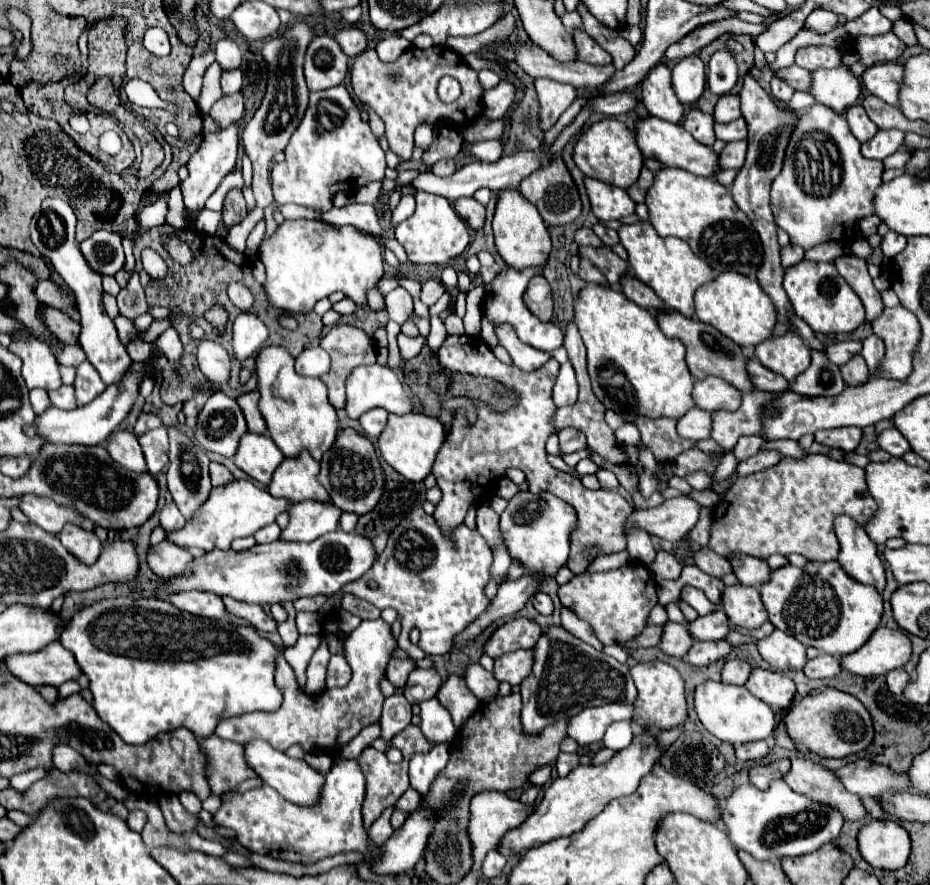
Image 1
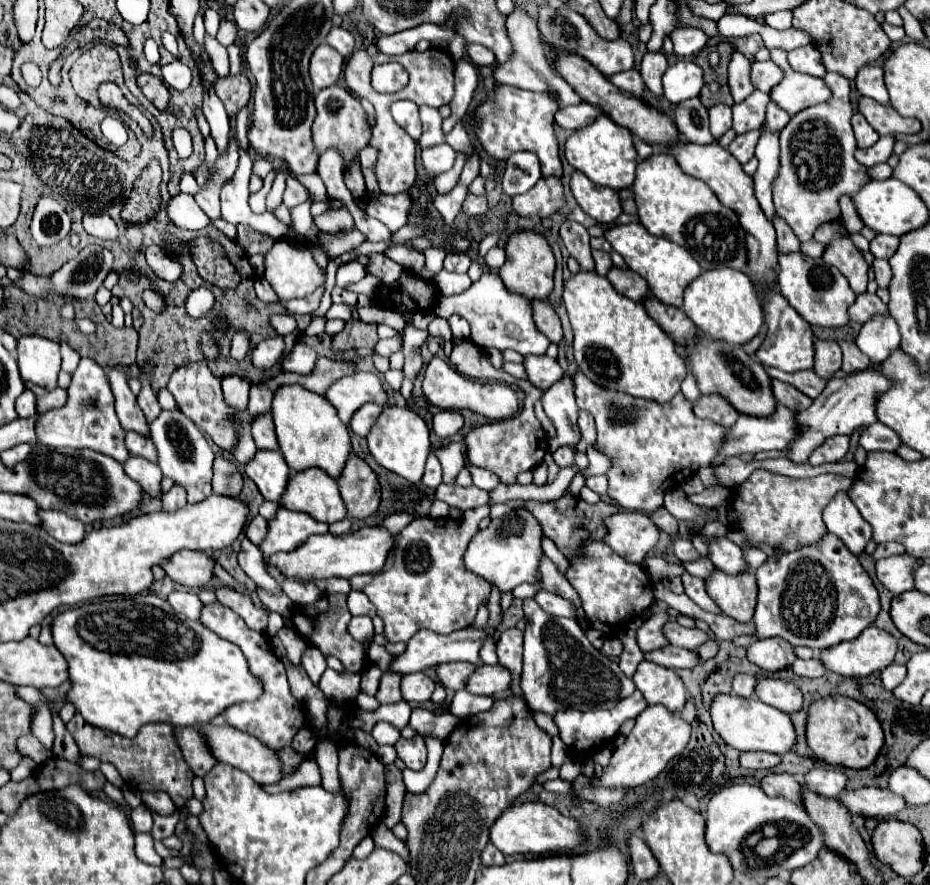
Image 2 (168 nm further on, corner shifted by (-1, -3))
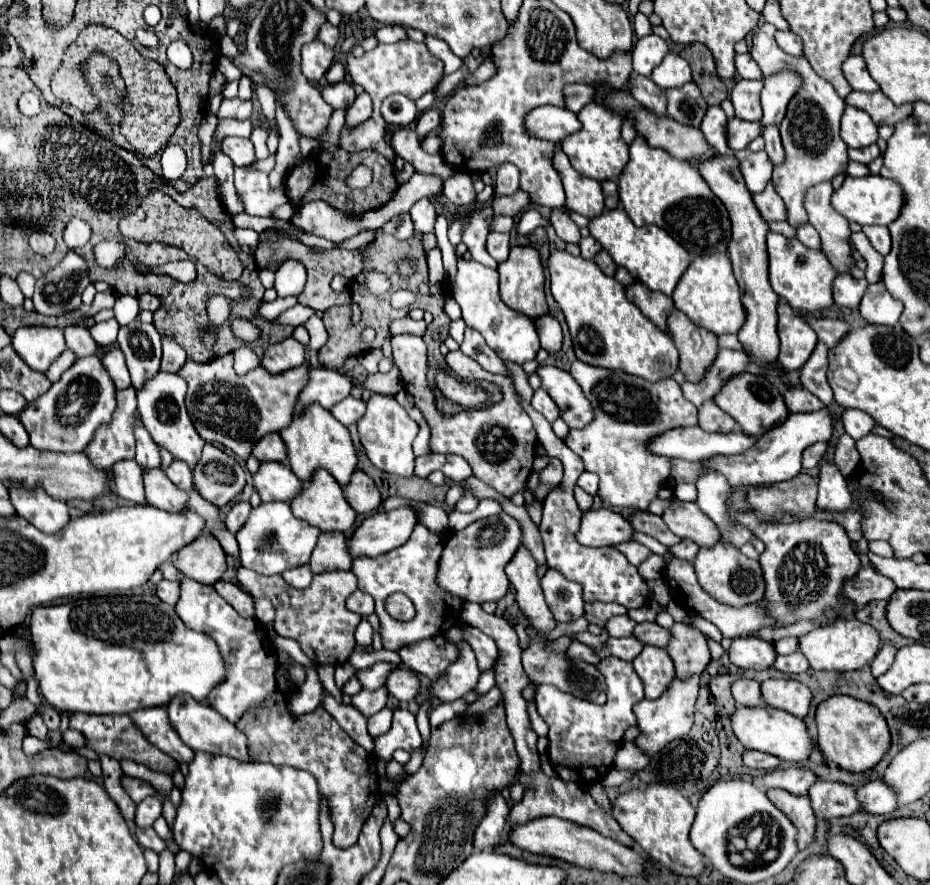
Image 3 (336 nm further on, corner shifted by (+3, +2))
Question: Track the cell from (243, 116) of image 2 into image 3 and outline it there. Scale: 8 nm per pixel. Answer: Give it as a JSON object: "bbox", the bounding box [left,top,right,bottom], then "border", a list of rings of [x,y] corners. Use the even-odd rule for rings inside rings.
{"bbox":[238,76,254,100],"border":[[[242,76],[240,78],[240,90],[238,90],[238,98],[242,100],[250,100],[252,98],[252,92],[254,92],[254,82],[250,76]]]}

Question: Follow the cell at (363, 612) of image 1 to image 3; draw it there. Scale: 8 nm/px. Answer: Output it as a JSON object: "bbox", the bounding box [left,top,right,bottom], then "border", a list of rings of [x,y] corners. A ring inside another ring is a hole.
{"bbox":[346,590,374,618],"border":[[[354,590],[346,600],[346,608],[360,614],[362,618],[366,618],[368,614],[374,612],[374,600],[370,598],[370,594],[366,594],[362,590]]]}

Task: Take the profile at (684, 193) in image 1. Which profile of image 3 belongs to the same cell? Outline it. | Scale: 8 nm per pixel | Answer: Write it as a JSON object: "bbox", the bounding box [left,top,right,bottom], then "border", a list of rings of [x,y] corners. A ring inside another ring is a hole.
{"bbox":[618,136,732,256],"border":[[[636,136],[630,144],[630,162],[618,178],[618,196],[636,226],[656,224],[664,228],[690,256],[726,252],[728,248],[732,228],[720,198],[690,162],[680,162],[668,152],[652,148],[642,136]]]}

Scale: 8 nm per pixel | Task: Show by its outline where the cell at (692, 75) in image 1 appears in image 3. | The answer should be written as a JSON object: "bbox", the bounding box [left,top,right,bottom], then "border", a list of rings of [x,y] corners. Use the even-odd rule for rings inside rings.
{"bbox":[650,52,692,90],"border":[[[668,52],[664,56],[664,60],[654,68],[650,78],[662,90],[668,90],[668,88],[682,86],[684,82],[690,82],[692,80],[692,72],[690,72],[690,66],[688,66],[688,62],[684,58],[680,58],[674,52]]]}

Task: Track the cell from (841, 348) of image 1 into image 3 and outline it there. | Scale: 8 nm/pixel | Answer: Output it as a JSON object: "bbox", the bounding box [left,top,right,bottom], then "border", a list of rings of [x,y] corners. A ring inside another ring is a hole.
{"bbox":[800,342,834,406],"border":[[[818,342],[812,356],[800,370],[800,384],[804,390],[816,394],[826,406],[830,406],[834,398],[832,388],[828,386],[826,380],[826,370],[828,370],[828,346]]]}

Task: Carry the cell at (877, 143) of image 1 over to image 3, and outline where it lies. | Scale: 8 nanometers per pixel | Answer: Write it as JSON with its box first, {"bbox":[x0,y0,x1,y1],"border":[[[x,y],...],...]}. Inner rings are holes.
{"bbox":[848,144,880,164],"border":[[[876,144],[866,146],[866,148],[858,148],[858,150],[850,148],[850,150],[848,150],[848,156],[850,156],[850,160],[854,160],[854,162],[870,164],[874,158],[878,158],[878,156],[880,156],[880,150],[878,150],[878,146],[876,146]]]}

